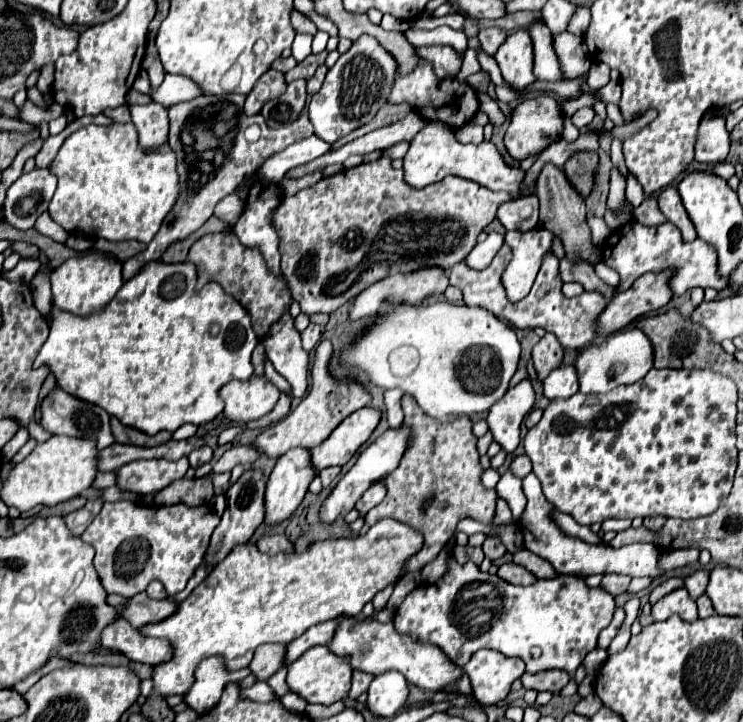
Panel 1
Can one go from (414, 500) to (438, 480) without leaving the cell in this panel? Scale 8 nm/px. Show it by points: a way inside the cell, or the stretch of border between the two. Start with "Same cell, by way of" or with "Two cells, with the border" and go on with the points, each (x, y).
Same cell, by way of (427, 492)

